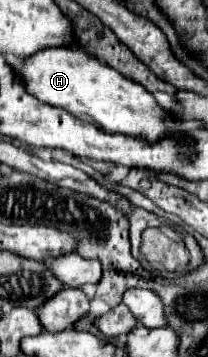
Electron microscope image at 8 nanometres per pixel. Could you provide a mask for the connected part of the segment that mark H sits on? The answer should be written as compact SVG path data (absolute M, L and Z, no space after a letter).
M53 46L37 50L35 54L19 60L17 76L21 76L25 90L37 100L65 108L79 120L97 124L97 128L105 132L145 136L147 140L157 140L157 136L173 132L171 128L165 128L163 118L167 112L155 104L151 92L79 48Z

